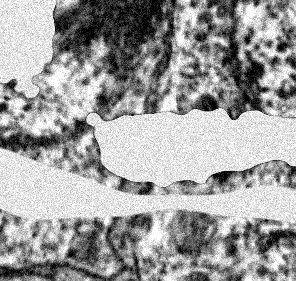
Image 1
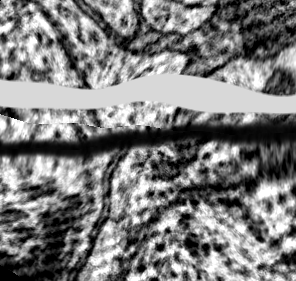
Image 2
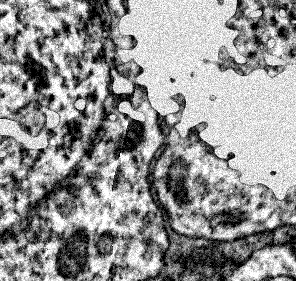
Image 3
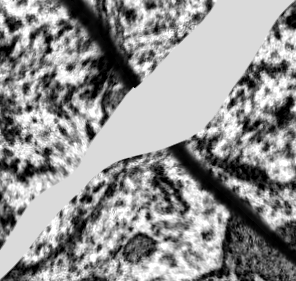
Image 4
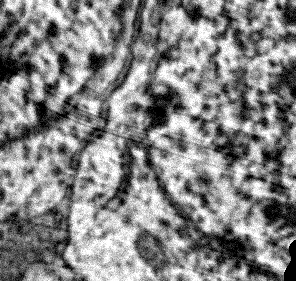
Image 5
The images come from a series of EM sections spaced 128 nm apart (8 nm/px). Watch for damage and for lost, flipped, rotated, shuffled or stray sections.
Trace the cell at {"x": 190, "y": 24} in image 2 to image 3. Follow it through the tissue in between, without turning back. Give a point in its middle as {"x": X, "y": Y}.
{"x": 278, "y": 260}

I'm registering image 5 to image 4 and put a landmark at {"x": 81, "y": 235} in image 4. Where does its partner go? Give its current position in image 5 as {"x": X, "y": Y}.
{"x": 207, "y": 238}

